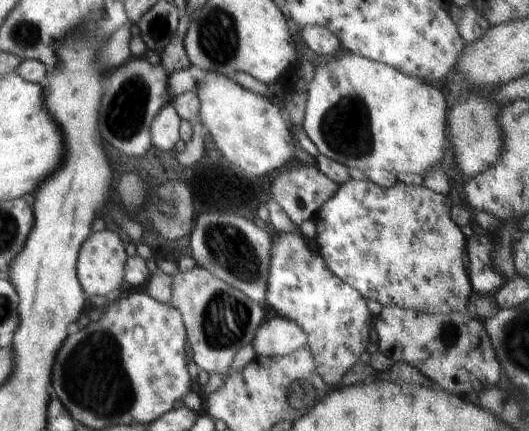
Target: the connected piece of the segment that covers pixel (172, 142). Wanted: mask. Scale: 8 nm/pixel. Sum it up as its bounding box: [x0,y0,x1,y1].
[151,103,182,153]

